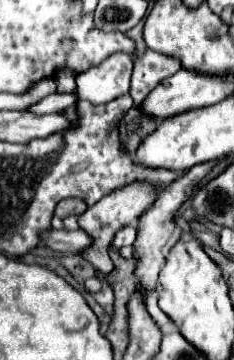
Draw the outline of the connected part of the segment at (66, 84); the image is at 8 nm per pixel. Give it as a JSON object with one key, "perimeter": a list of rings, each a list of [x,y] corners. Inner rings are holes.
{"perimeter":[[[61,72],[59,76],[55,76],[55,82],[59,86],[59,90],[65,90],[68,93],[75,90],[75,74],[73,72]]]}

